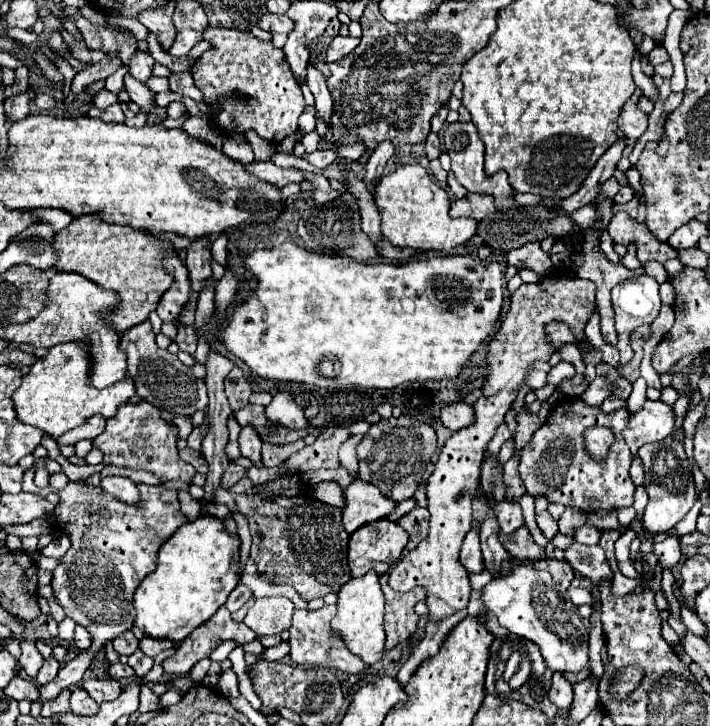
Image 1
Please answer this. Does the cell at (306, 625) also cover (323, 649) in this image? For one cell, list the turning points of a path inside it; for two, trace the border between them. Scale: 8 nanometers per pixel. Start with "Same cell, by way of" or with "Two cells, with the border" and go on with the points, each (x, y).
Same cell, by way of (309, 634)

